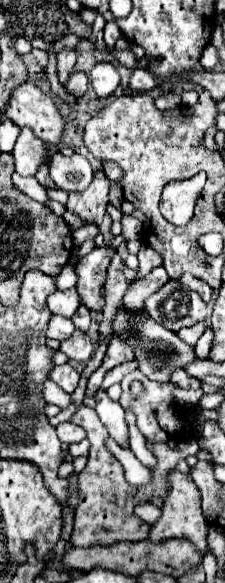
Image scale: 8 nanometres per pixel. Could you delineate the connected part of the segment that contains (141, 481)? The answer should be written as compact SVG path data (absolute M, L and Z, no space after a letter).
M109 438L107 448L109 448L109 450L113 452L113 456L123 464L123 468L125 468L125 478L127 478L127 482L129 482L133 488L139 488L139 486L145 486L145 484L151 482L151 478L153 478L151 470L145 468L145 466L135 458L135 454L133 454L131 450L125 450L125 448L117 446L117 444L113 442L113 438Z

